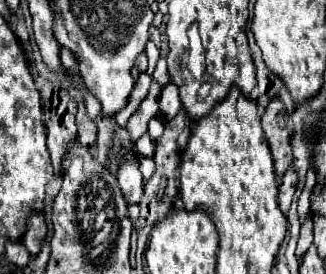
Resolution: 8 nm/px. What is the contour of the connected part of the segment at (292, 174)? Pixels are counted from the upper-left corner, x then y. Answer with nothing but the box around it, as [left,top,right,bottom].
[279,166,297,214]

